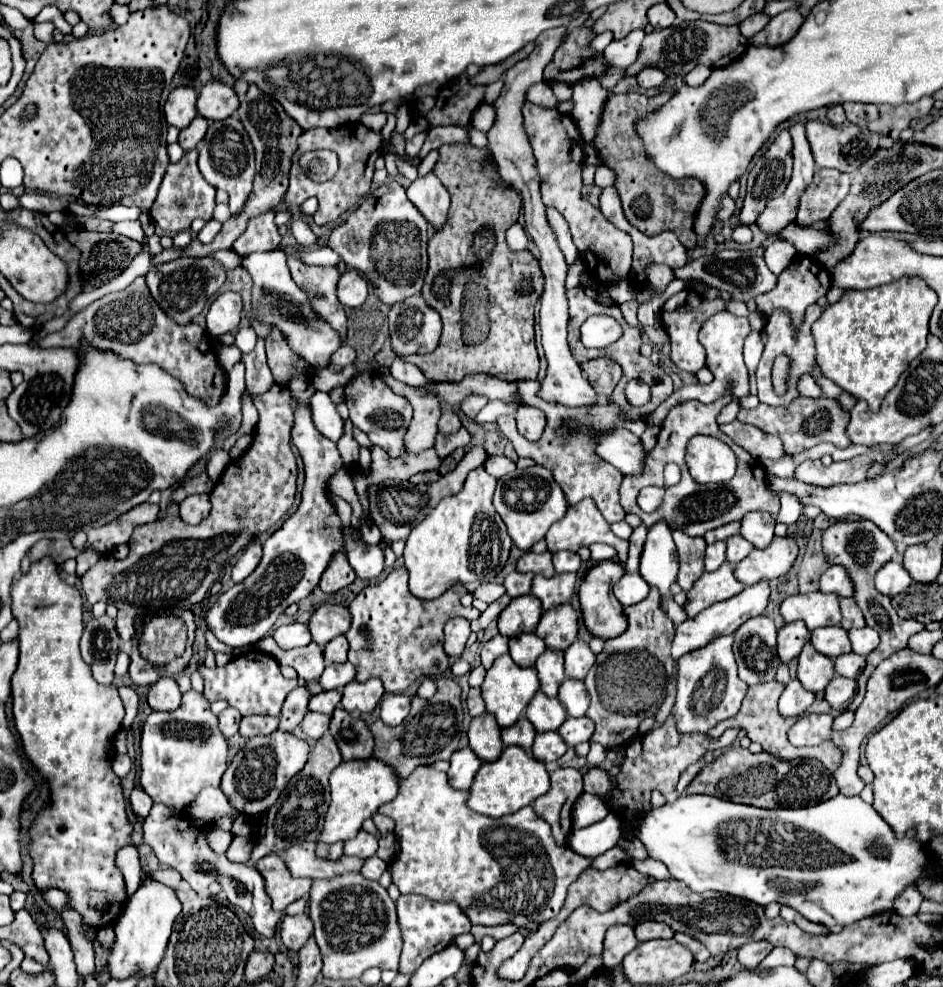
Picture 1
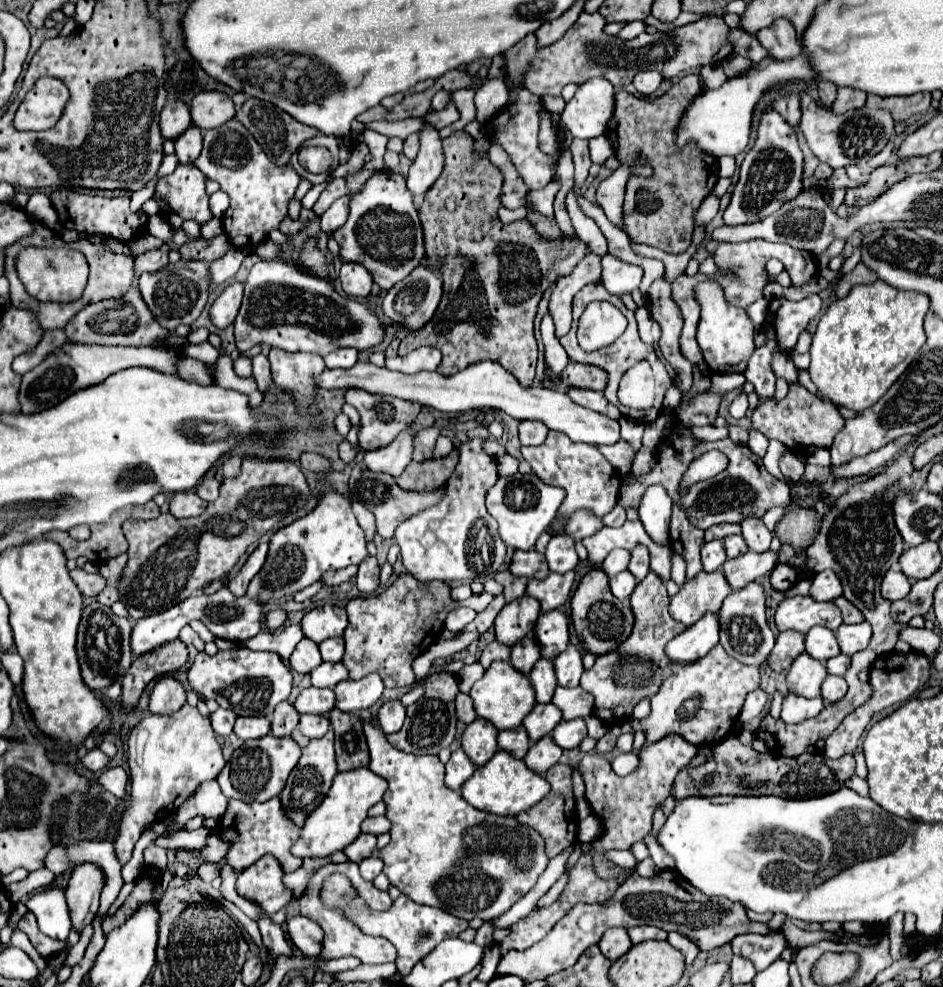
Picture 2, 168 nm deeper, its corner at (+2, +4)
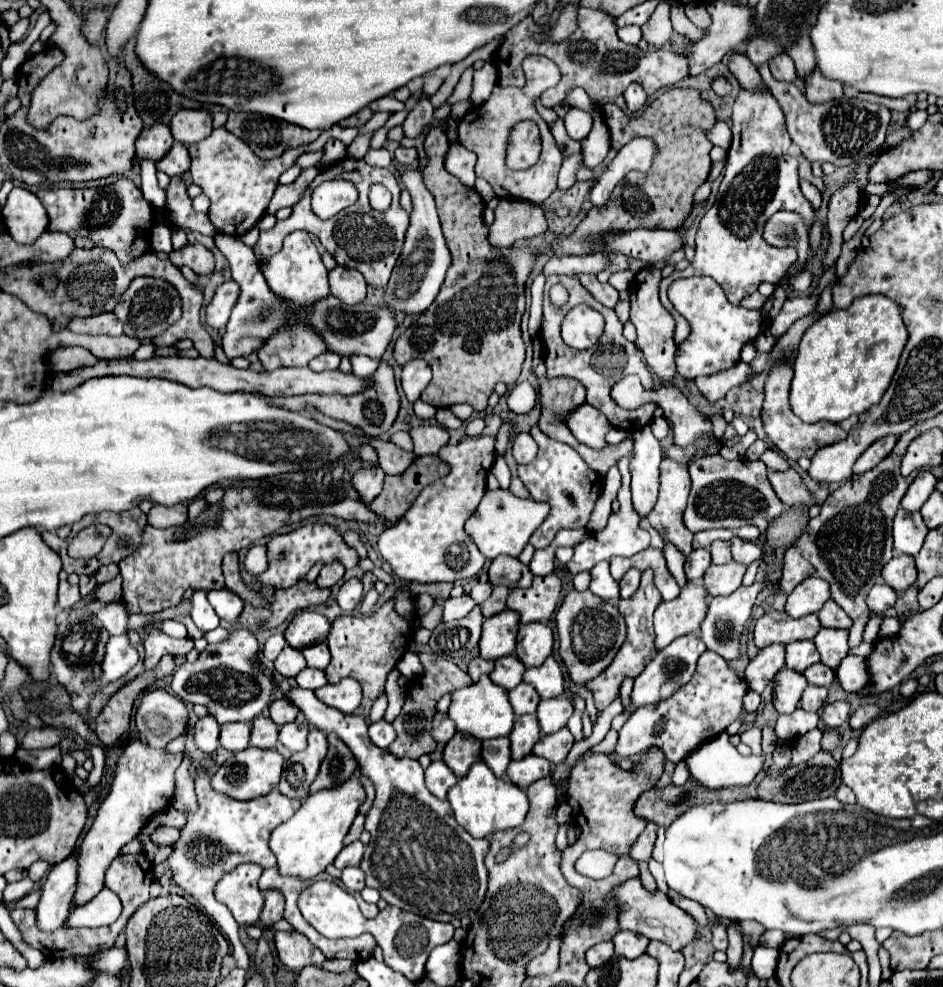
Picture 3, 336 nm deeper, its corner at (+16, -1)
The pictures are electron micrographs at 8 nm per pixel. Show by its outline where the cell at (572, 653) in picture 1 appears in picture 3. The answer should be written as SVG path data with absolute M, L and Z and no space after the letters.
M554 656L546 658L542 666L526 668L524 682L532 684L540 698L556 698L564 694L564 674Z

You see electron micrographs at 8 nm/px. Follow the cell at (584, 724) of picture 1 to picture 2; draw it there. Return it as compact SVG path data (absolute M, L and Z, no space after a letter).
M574 719L574 721L560 721L554 731L552 731L552 739L556 745L560 745L562 749L576 749L582 739L586 737L586 723L584 719Z

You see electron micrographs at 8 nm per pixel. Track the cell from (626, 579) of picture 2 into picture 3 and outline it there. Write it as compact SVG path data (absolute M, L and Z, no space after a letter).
M608 562L596 564L590 572L592 572L590 590L604 600L616 600L618 598L618 582L612 578L612 574L608 570Z

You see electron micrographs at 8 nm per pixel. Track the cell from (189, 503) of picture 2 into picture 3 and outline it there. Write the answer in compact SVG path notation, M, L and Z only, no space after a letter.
M154 504L152 510L148 512L148 524L150 526L156 526L156 528L180 526L180 524L186 522L186 518L188 518L188 512L186 512L186 506L184 504L176 504L172 508Z

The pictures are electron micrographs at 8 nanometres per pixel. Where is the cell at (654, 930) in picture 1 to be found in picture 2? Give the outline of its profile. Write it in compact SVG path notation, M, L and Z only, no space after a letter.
M634 927L628 929L628 935L632 939L632 943L644 943L650 939L666 939L668 933L662 929L654 929L654 927Z

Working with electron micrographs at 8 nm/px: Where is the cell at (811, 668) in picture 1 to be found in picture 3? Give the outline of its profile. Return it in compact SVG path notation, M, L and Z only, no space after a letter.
M782 668L774 678L774 708L780 714L790 714L792 710L796 710L806 686L808 682L804 674Z

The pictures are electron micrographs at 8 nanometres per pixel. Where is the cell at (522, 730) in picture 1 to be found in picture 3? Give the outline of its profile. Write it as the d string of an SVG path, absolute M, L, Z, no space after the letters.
M508 736L484 740L484 742L482 742L482 760L488 764L488 768L490 768L498 778L502 778L502 776L504 776L504 770L506 770L506 766L508 766L508 762L512 760Z

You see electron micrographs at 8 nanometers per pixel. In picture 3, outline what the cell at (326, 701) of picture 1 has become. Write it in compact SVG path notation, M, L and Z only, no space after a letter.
M282 698L282 700L276 700L270 704L270 718L278 726L282 726L286 722L294 722L298 712L300 710L296 710L296 706L292 706L292 702L288 702L288 698Z

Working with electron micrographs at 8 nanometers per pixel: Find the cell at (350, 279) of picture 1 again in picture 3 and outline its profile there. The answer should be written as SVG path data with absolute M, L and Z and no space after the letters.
M336 266L330 270L330 292L346 304L360 304L366 298L366 282L354 268Z

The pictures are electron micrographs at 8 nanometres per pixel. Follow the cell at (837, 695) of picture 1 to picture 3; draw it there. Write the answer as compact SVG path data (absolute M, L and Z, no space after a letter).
M808 686L802 694L802 700L800 700L800 706L804 710L820 710L826 702L826 696L828 696L828 690L824 686Z

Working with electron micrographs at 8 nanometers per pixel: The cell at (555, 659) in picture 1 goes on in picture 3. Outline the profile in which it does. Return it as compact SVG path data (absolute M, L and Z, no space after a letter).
M522 682L516 688L512 688L508 692L508 696L510 696L510 704L512 704L516 716L534 714L536 712L536 706L540 702L540 698L536 698L536 690L532 690L532 686L528 686L526 682Z

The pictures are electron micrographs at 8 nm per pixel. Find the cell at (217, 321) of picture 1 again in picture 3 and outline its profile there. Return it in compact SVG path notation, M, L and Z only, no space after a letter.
M234 280L224 282L216 288L216 294L212 298L212 302L206 306L206 324L220 330L226 326L228 318L230 318L230 310L236 304L236 298L240 294L240 288Z

